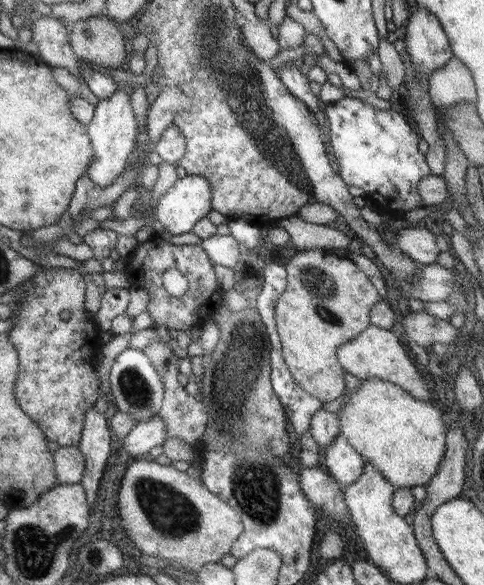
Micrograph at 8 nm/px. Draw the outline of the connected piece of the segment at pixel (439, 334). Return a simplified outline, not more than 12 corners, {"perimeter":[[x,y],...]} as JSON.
{"perimeter":[[425,312],[403,318],[419,346],[450,344],[461,330]]}

